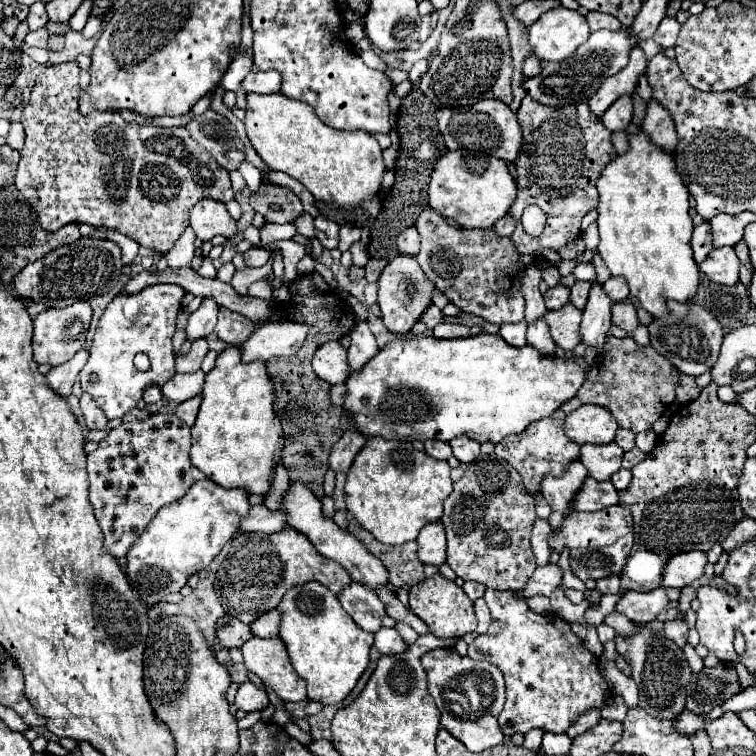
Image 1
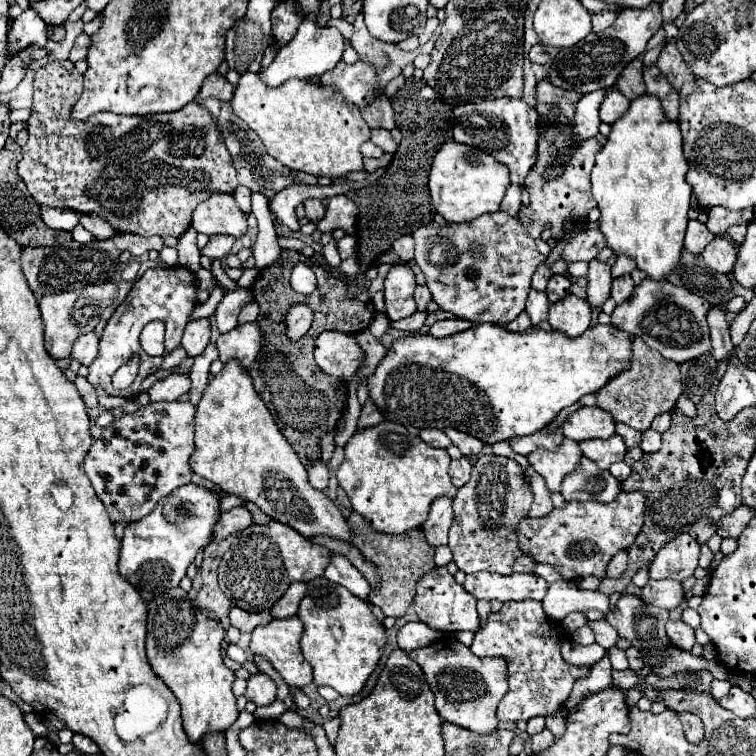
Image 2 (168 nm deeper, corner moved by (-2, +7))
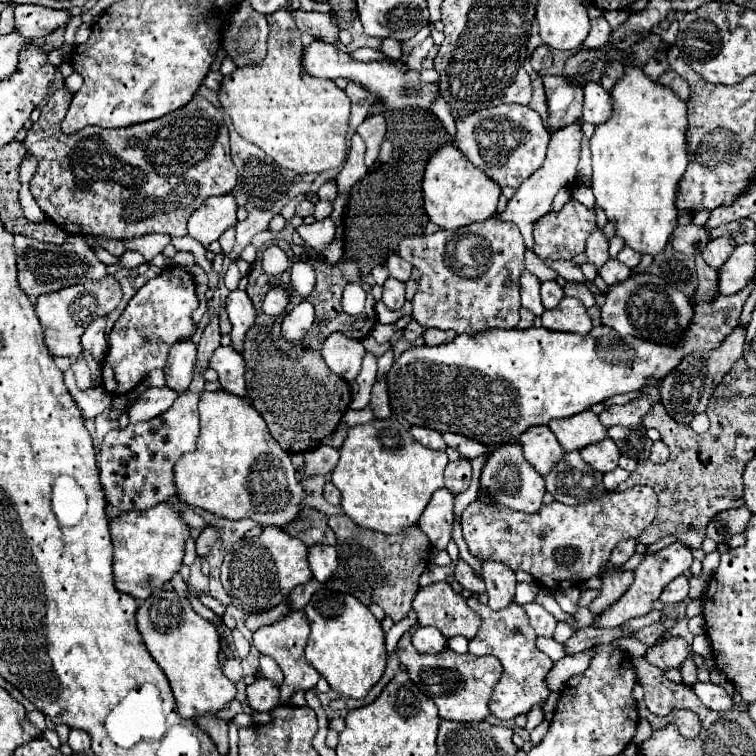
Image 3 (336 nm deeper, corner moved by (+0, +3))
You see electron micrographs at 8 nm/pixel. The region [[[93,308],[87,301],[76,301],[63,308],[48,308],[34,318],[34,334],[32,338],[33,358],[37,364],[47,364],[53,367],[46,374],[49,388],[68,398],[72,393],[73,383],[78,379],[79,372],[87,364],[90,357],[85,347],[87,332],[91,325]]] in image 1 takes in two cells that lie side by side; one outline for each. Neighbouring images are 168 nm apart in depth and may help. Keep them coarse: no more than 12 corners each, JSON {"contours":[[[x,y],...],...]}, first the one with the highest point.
{"contours":[[[87,301],[34,318],[33,358],[63,365],[84,348]],[[88,348],[46,374],[49,388],[63,398],[87,364]]]}

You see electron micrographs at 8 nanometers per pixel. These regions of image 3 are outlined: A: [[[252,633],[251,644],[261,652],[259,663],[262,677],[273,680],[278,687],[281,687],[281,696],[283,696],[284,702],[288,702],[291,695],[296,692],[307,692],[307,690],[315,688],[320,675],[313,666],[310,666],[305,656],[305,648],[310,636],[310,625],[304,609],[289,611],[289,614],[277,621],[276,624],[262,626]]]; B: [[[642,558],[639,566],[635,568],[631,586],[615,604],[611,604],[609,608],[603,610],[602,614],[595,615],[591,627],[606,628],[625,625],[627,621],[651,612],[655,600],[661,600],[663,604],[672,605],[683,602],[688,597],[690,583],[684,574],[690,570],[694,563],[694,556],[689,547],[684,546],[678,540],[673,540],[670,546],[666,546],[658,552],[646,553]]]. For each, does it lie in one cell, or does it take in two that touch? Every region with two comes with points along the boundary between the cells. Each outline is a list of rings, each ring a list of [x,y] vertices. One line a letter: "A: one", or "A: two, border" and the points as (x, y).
A: two, border (261, 654), (268, 655), (282, 671), (283, 679), (280, 686)
B: two, border (683, 575), (678, 575), (662, 590), (660, 599)

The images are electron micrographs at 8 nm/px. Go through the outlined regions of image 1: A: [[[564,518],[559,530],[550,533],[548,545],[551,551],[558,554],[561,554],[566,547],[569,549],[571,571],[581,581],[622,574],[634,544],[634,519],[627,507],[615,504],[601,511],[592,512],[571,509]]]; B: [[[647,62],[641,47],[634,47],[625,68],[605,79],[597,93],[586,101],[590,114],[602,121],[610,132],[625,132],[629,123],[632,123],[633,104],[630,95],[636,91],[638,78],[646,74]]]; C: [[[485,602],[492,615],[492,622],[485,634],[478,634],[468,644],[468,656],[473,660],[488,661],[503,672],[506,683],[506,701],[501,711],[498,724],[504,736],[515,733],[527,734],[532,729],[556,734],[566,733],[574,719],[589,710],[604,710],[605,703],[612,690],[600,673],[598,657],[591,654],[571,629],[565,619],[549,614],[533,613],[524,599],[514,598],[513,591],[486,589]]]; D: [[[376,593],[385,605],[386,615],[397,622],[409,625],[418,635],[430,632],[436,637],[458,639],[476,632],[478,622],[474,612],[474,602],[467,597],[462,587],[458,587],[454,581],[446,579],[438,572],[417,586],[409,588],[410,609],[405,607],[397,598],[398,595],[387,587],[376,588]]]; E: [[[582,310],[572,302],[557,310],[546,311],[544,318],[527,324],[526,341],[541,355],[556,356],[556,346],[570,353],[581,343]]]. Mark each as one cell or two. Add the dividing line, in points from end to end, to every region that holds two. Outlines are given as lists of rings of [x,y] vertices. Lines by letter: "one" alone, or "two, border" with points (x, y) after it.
A: one
B: two, border (629, 96), (624, 95), (618, 98), (602, 114), (600, 119)
C: one
D: two, border (409, 610), (425, 624), (429, 631)
E: two, border (544, 318), (550, 337), (556, 345)

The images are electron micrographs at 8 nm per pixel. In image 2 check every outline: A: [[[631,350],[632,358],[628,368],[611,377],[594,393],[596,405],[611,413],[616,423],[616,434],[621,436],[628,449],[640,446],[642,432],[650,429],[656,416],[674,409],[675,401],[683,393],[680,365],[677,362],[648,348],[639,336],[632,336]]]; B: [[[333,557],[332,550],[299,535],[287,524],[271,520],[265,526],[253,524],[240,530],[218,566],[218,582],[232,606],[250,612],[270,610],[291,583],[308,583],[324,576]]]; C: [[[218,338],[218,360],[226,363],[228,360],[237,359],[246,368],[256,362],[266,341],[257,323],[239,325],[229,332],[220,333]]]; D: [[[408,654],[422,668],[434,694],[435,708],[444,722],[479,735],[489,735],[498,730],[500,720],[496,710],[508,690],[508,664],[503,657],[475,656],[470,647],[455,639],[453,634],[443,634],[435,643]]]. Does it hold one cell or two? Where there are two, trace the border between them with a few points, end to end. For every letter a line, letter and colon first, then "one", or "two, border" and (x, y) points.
A: two, border (616, 423), (622, 421), (638, 429), (641, 433)
B: one
C: one
D: one

